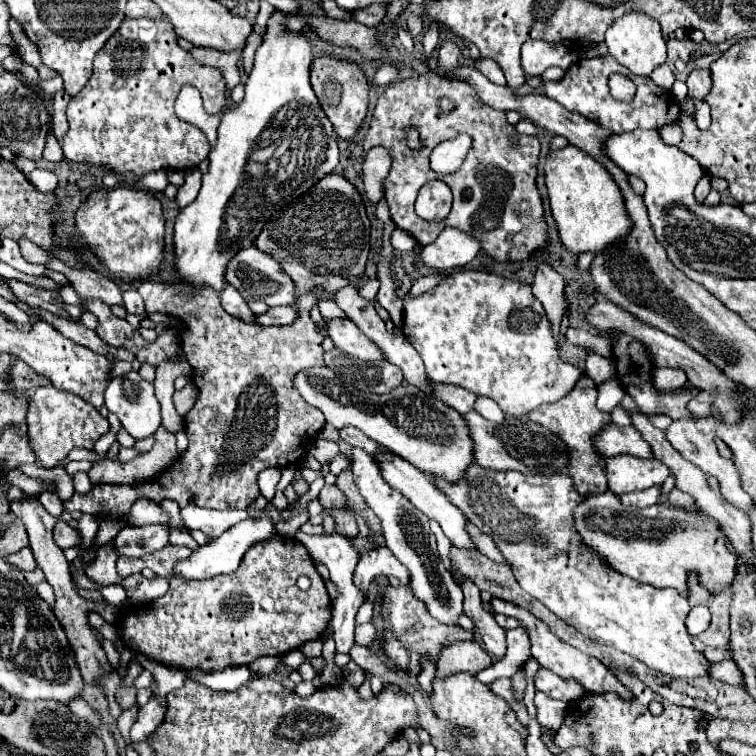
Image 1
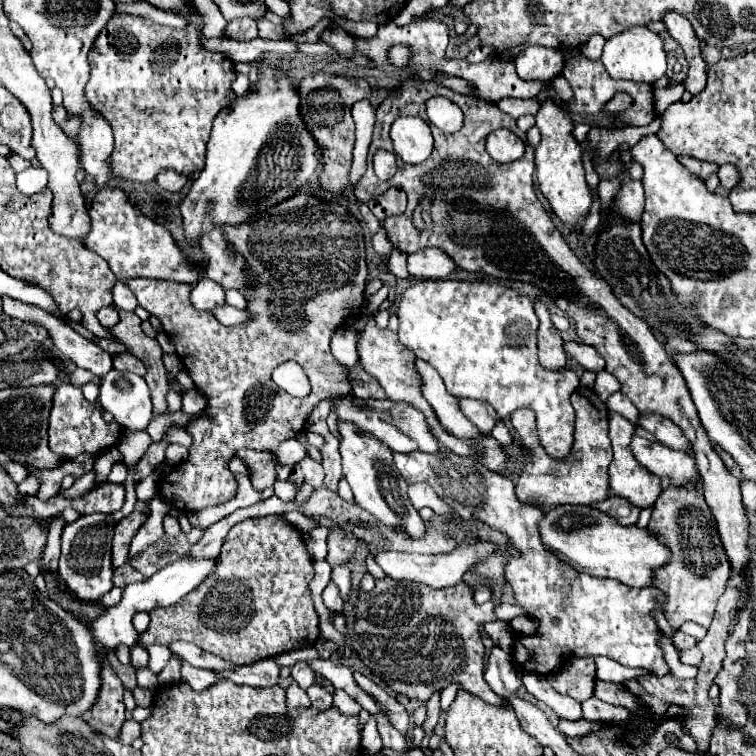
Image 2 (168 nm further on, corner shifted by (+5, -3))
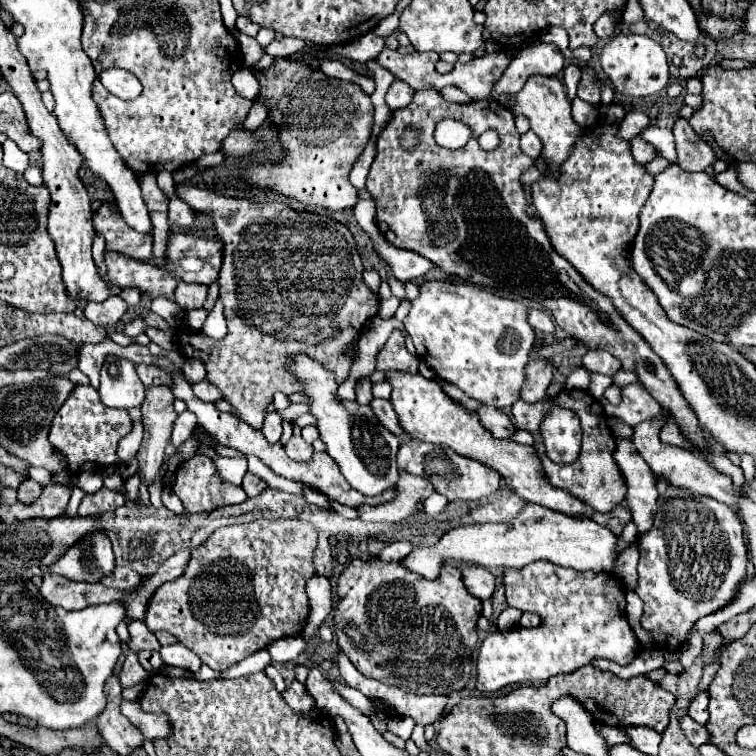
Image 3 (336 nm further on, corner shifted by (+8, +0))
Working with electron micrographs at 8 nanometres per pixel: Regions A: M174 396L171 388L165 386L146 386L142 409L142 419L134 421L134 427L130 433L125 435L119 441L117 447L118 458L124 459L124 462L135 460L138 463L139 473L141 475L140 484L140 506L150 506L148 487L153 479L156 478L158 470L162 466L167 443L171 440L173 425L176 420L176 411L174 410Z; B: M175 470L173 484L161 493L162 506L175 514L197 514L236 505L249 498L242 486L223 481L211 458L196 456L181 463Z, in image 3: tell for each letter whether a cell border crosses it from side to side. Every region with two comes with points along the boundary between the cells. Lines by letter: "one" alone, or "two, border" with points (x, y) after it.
A: two, border (141, 419), (143, 426), (142, 437), (135, 459)
B: two, border (168, 488), (179, 498), (184, 513)

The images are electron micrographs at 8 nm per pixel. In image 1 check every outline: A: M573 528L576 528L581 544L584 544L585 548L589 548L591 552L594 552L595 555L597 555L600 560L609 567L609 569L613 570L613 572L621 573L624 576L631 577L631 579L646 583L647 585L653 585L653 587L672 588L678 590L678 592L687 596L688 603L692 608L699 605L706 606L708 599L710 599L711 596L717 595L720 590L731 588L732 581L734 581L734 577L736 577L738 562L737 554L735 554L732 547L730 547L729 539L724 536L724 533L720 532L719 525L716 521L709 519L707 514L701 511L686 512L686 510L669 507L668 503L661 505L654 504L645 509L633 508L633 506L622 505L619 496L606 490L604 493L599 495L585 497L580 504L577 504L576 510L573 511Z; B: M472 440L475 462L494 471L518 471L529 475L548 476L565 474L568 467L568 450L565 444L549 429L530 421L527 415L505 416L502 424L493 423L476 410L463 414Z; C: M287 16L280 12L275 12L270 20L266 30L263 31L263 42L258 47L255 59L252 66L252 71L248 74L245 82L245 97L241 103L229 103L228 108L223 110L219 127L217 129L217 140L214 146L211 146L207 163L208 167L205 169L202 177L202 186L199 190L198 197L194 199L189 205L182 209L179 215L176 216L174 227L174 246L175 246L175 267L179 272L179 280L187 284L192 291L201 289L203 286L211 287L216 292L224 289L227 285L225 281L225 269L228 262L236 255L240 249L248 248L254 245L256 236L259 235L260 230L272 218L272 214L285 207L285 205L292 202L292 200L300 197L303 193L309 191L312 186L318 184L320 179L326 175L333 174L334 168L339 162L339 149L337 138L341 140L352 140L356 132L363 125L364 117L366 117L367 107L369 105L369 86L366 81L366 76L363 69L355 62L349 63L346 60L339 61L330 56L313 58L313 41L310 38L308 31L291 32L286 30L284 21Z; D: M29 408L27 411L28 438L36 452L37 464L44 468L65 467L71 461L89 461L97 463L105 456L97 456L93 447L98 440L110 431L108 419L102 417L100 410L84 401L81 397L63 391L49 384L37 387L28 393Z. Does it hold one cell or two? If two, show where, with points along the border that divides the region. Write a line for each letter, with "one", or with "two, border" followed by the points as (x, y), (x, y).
A: two, border (686, 594), (687, 588), (684, 580), (692, 570), (698, 575), (699, 582), (713, 594)
B: one
C: two, border (313, 58), (310, 63), (310, 85), (319, 107), (331, 123), (337, 137)
D: two, border (92, 450), (74, 447), (55, 464)

